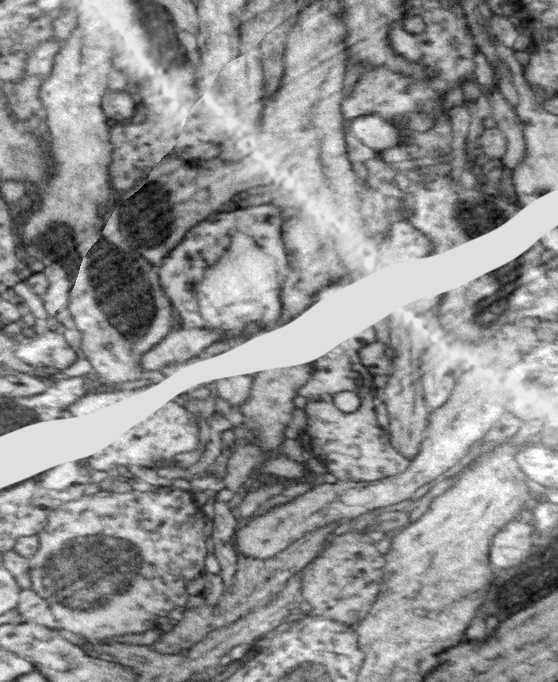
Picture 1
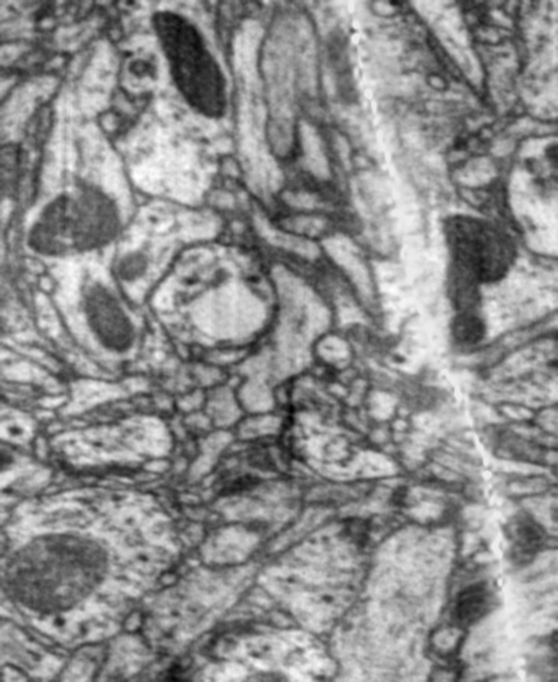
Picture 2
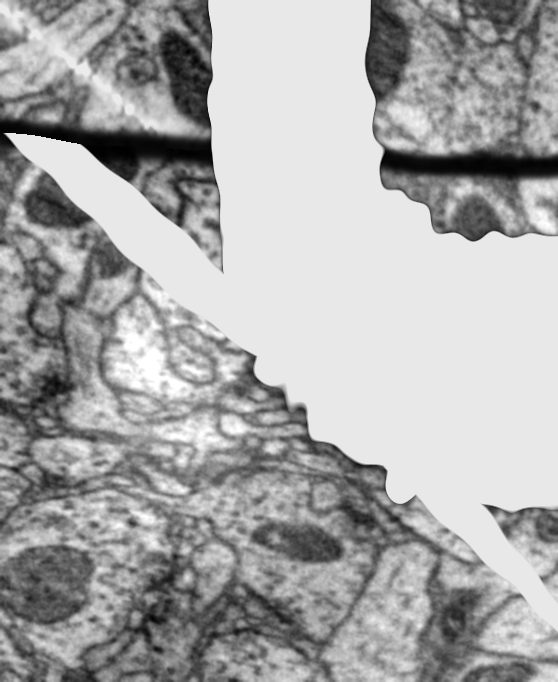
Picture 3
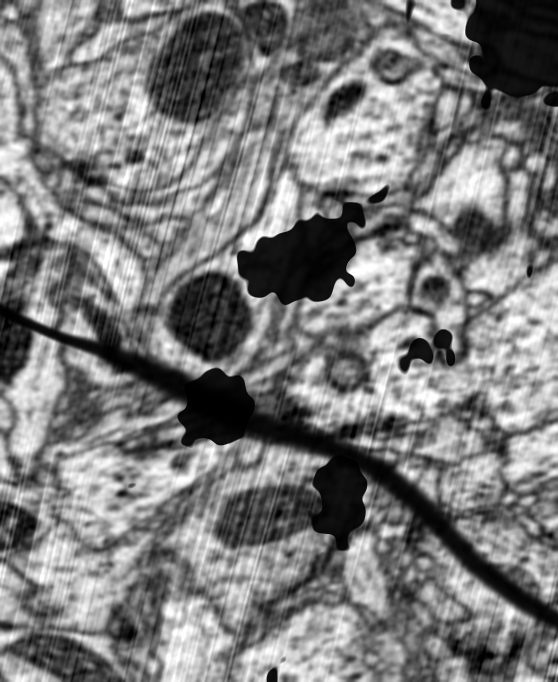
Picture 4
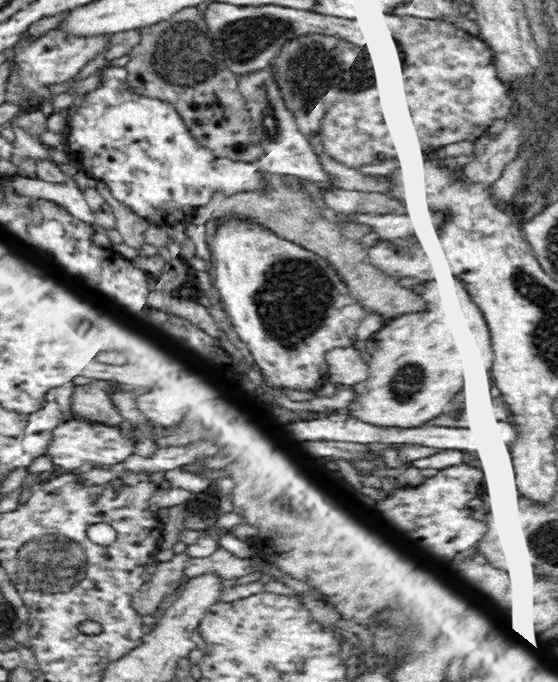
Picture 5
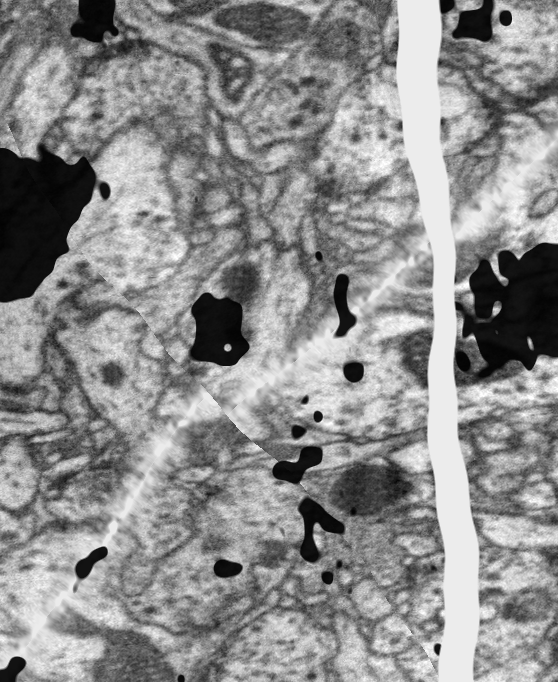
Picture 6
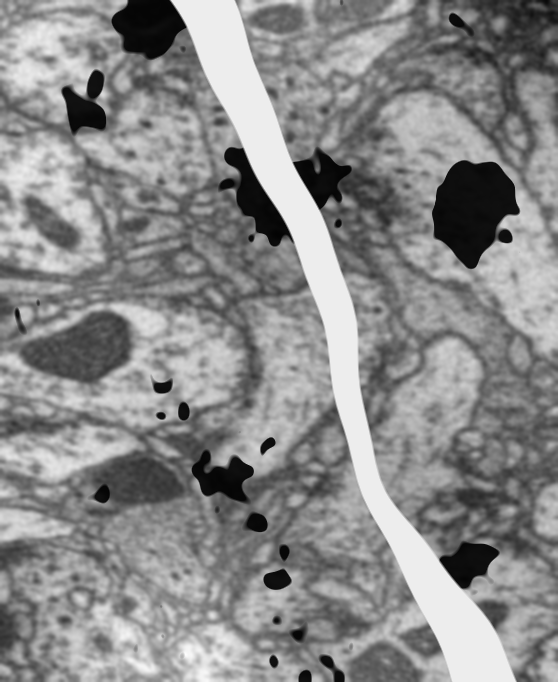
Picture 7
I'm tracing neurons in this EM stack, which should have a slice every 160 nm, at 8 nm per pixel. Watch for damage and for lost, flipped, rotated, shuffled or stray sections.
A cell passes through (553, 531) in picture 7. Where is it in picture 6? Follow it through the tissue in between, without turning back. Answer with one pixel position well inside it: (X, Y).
(14, 479)

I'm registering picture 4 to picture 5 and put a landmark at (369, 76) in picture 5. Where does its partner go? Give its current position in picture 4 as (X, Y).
(166, 96)

